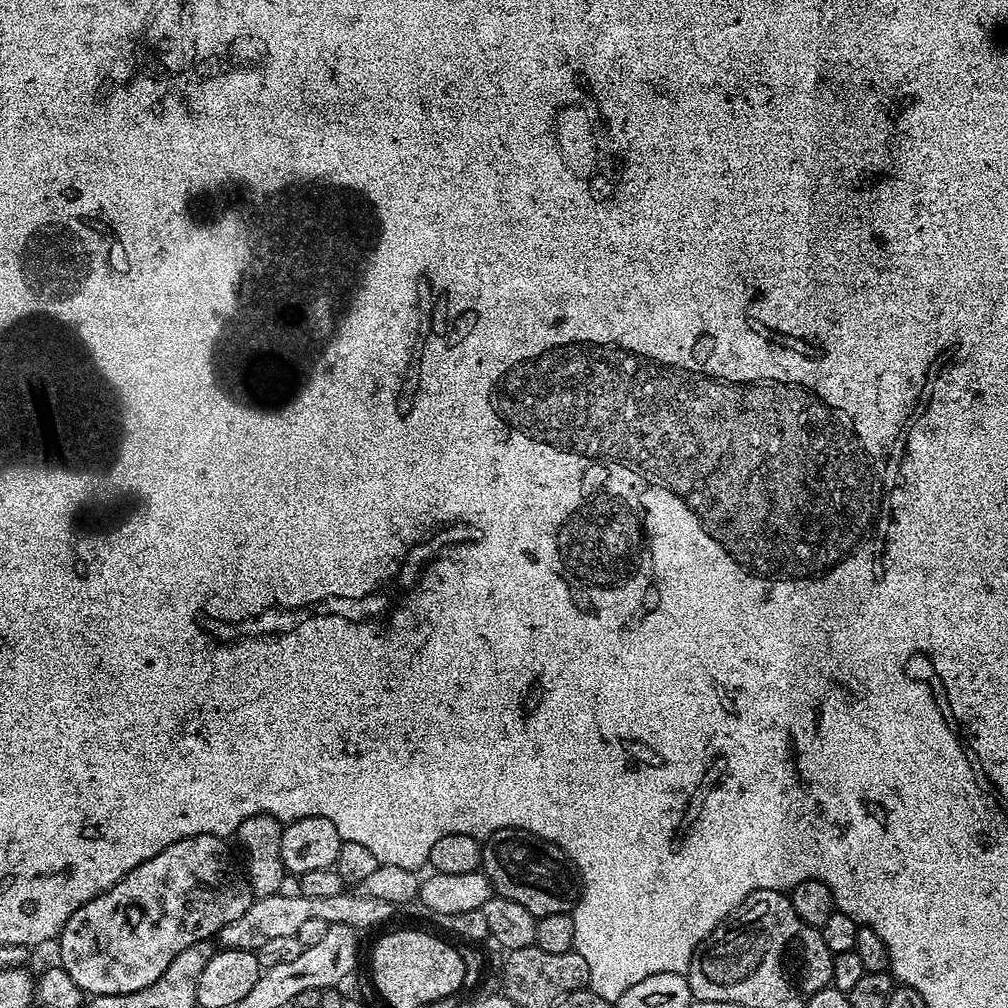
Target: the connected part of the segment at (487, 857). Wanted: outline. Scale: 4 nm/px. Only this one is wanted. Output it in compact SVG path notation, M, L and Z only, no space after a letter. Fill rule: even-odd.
M503 828L490 834L483 841L480 850L480 867L486 878L490 878L495 895L510 898L510 902L518 902L518 906L526 906L526 910L530 910L530 914L537 918L546 914L571 913L580 901L582 891L580 874L572 865L572 859L557 844L546 842L529 832L517 828Z

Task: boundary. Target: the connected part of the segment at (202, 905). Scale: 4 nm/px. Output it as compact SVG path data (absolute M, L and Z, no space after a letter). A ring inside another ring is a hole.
M219 836L182 838L178 842L166 846L166 850L162 850L162 854L154 854L154 858L150 858L146 862L142 862L142 866L130 870L130 874L126 874L126 878L119 880L110 890L98 894L90 902L86 902L78 910L74 910L74 914L70 914L66 926L58 937L59 963L66 970L66 974L70 974L70 978L74 978L74 982L78 982L78 986L89 997L130 994L134 990L142 990L146 986L150 986L150 982L158 982L158 978L162 978L162 974L166 974L166 966L170 966L170 962L174 962L174 958L178 958L178 954L182 954L182 950L186 950L192 944L197 944L199 940L211 941L214 934L220 933L222 926L242 918L242 914L246 914L246 910L250 910L254 899L252 887L249 886L247 875L242 871L241 865L240 868L236 865L231 850L224 844L227 843Z

